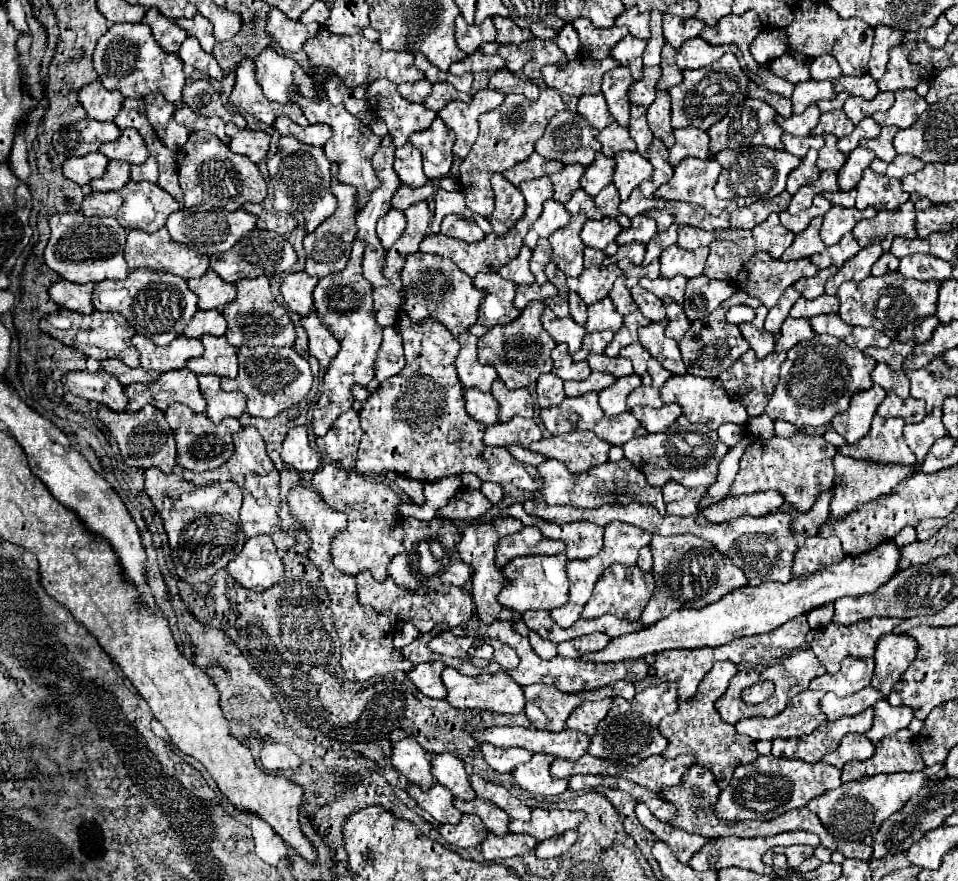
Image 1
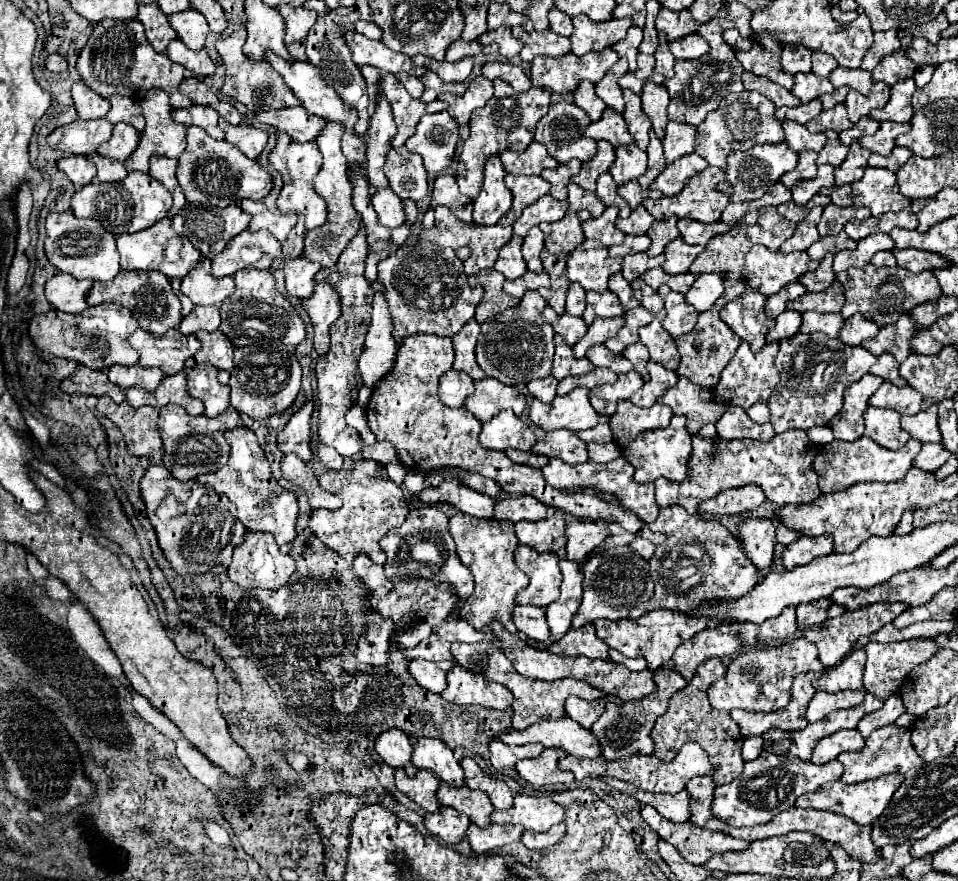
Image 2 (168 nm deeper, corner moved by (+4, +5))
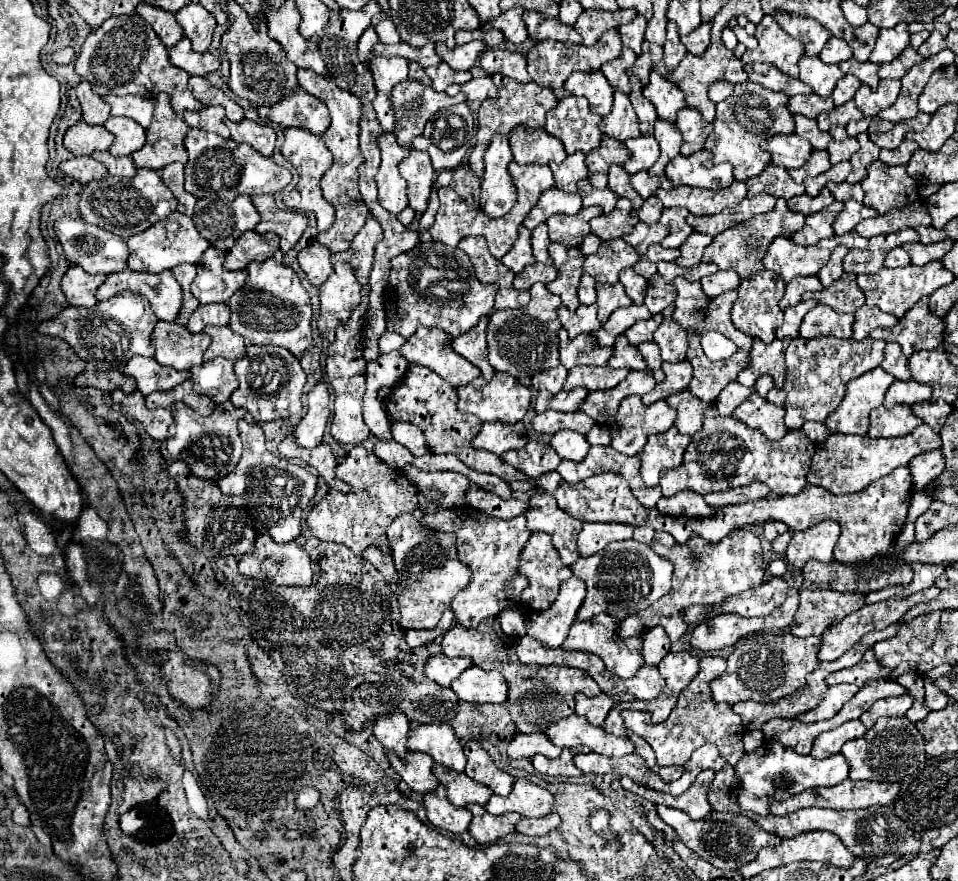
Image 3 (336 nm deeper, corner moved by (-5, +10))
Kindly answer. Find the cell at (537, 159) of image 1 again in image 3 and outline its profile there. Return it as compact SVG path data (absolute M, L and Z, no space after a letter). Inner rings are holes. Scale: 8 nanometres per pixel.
M515 130L509 142L513 158L519 164L559 164L567 156L563 142L549 136L545 130Z

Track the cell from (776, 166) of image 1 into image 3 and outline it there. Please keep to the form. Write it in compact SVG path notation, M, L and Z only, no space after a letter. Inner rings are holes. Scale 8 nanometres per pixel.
M797 134L765 138L761 142L761 148L771 154L771 164L783 166L787 170L803 166L813 152L813 146L807 140L799 138Z

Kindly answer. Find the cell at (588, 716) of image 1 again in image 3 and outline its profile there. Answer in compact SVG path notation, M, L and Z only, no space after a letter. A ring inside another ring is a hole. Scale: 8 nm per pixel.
M577 694L575 704L577 704L575 712L579 716L585 716L595 726L603 726L609 710L615 706L615 698L607 696L607 694L599 694L595 698L587 698L583 694Z

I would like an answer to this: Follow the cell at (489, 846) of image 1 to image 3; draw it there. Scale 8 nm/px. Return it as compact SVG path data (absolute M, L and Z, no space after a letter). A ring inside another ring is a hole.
M473 804L467 806L467 810L471 810L473 820L469 824L469 832L471 836L479 842L479 844L495 844L499 840L503 840L507 834L515 832L517 822L521 820L519 814L505 814L505 816L491 816L483 806Z

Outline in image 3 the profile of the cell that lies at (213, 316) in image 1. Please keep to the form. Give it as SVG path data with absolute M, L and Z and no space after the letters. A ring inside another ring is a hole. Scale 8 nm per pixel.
M223 302L199 306L191 314L191 318L187 322L187 330L193 332L193 334L197 334L205 326L209 326L209 324L213 324L213 326L227 326L229 324L229 306L223 304Z

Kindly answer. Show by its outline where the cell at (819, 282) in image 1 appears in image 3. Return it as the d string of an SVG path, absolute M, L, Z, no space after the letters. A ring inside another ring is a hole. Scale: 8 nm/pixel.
M837 246L832 252L829 264L825 264L825 268L821 272L817 272L817 278L821 280L821 284L825 288L829 288L837 278L841 278L843 274L843 258L846 256L848 248L845 246Z

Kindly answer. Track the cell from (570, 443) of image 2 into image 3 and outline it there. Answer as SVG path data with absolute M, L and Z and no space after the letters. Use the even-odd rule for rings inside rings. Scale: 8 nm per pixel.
M573 430L555 432L549 440L549 446L553 446L553 450L557 450L557 454L563 460L573 460L573 462L581 462L591 448L589 442L585 440L585 436L573 432Z

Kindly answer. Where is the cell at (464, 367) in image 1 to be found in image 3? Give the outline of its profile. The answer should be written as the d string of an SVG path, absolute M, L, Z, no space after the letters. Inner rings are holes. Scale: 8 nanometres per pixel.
M483 316L479 324L473 326L473 330L465 332L463 336L457 336L451 344L457 354L467 358L471 364L475 364L481 370L483 378L491 378L495 374L495 370L487 362L487 344L485 344L487 322L489 322L489 316Z

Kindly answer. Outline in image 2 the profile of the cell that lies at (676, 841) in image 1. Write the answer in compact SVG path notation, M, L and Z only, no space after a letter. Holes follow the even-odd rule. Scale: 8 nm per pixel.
M642 807L644 821L670 845L674 845L682 857L694 865L706 865L706 861L716 853L726 851L744 851L750 843L736 839L722 831L708 831L704 827L696 827L694 823L672 823L664 819L654 807Z

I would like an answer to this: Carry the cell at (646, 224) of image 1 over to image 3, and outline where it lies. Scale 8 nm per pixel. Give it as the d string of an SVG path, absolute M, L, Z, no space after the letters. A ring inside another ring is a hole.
M651 196L651 198L647 198L643 202L641 210L633 210L633 216L639 218L641 222L645 222L645 224L655 224L659 220L659 216L661 216L661 210L663 210L661 202L657 202L657 198Z

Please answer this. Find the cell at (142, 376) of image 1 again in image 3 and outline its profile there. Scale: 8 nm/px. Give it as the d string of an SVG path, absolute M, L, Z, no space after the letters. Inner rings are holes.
M133 356L125 366L125 374L135 378L137 390L143 396L159 390L171 390L173 386L189 378L187 370L179 372L167 366L159 366L155 358L143 358L143 356Z

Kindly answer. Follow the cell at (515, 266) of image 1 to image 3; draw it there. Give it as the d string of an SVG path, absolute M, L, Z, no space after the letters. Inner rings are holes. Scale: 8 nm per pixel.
M525 226L519 228L519 238L515 240L513 248L501 258L501 262L503 262L509 270L513 270L515 274L523 272L525 266L529 266L529 264L535 262L535 258L533 258L533 254L531 254L531 232L529 232Z

